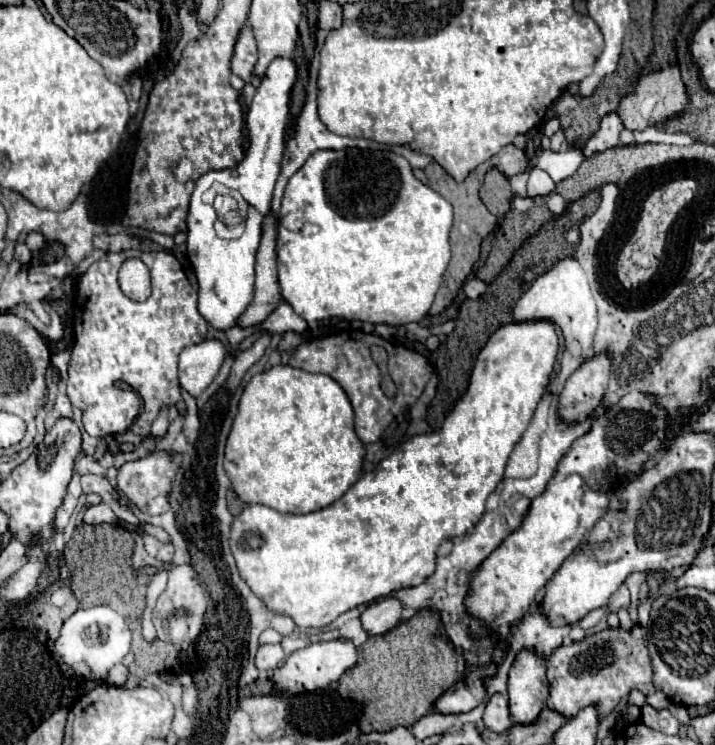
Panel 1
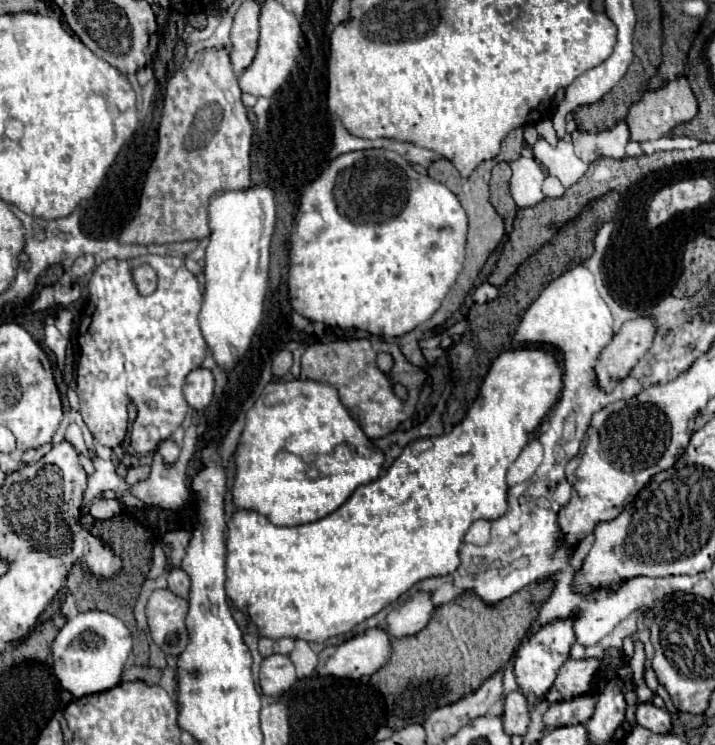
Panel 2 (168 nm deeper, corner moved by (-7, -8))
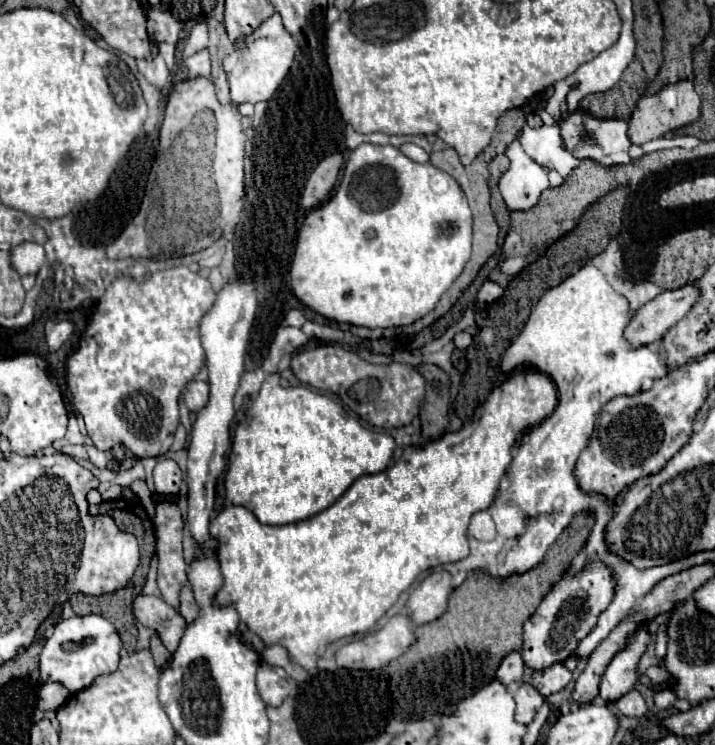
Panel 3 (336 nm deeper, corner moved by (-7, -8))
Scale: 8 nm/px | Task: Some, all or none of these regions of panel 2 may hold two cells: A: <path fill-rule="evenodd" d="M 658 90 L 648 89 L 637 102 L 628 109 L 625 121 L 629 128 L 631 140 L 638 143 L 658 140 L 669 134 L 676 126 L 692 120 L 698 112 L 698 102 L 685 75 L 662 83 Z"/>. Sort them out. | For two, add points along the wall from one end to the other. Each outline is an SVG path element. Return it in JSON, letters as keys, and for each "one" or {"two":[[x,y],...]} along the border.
{"A":"one"}

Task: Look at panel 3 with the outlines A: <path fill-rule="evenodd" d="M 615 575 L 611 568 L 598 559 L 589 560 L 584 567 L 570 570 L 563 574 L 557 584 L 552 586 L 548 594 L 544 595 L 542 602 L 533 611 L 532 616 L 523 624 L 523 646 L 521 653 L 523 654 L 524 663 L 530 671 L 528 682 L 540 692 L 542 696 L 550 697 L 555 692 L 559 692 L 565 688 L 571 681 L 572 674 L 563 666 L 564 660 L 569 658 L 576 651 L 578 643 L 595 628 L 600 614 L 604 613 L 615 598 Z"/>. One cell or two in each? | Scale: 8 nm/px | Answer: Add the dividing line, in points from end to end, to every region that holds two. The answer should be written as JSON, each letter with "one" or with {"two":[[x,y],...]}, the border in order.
{"A":{"two":[[562,663],[558,661],[542,669],[530,671]]}}

